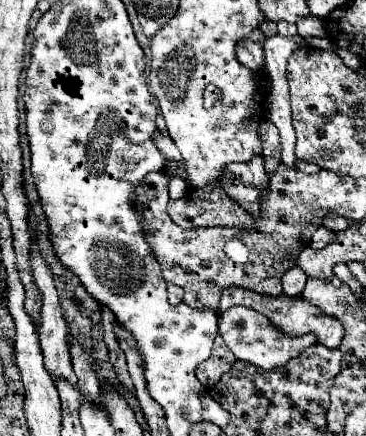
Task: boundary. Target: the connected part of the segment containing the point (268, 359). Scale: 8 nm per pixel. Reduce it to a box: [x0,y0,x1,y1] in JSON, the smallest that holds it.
[219,305,317,371]

